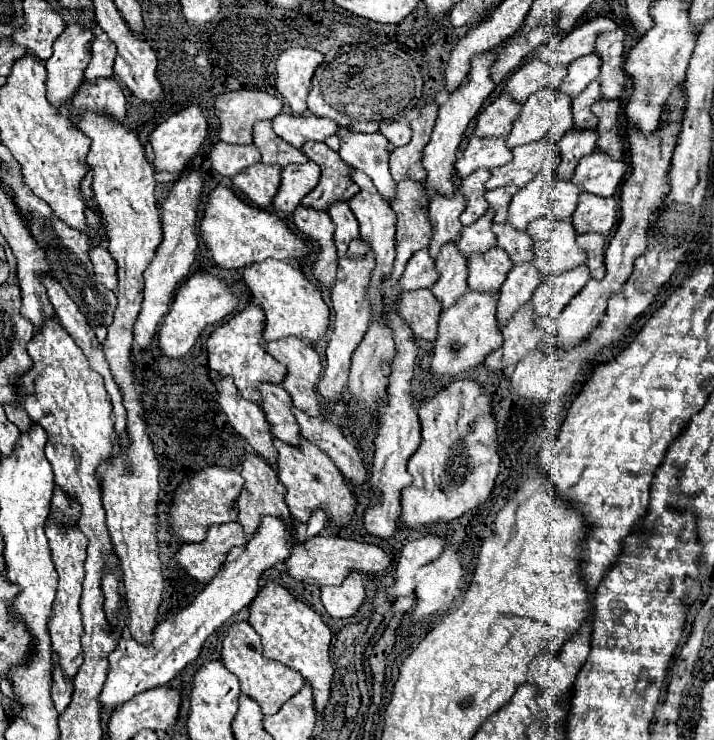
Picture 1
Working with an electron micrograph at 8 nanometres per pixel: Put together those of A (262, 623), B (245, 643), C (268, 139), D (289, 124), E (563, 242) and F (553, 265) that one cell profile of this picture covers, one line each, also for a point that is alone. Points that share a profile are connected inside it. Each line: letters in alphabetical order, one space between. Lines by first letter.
A
B
C
D
E F

